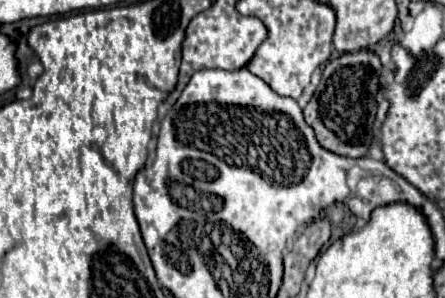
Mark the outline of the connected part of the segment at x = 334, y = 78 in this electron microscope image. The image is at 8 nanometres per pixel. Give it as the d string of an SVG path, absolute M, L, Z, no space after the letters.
M373 50L343 54L343 56L327 62L327 66L321 74L319 88L315 92L315 100L311 104L307 104L307 108L305 108L305 120L315 130L317 140L323 148L327 148L335 154L347 156L347 158L361 158L361 156L367 156L369 144L379 140L381 126L377 124L377 98L381 96L381 70L383 70L383 64Z

